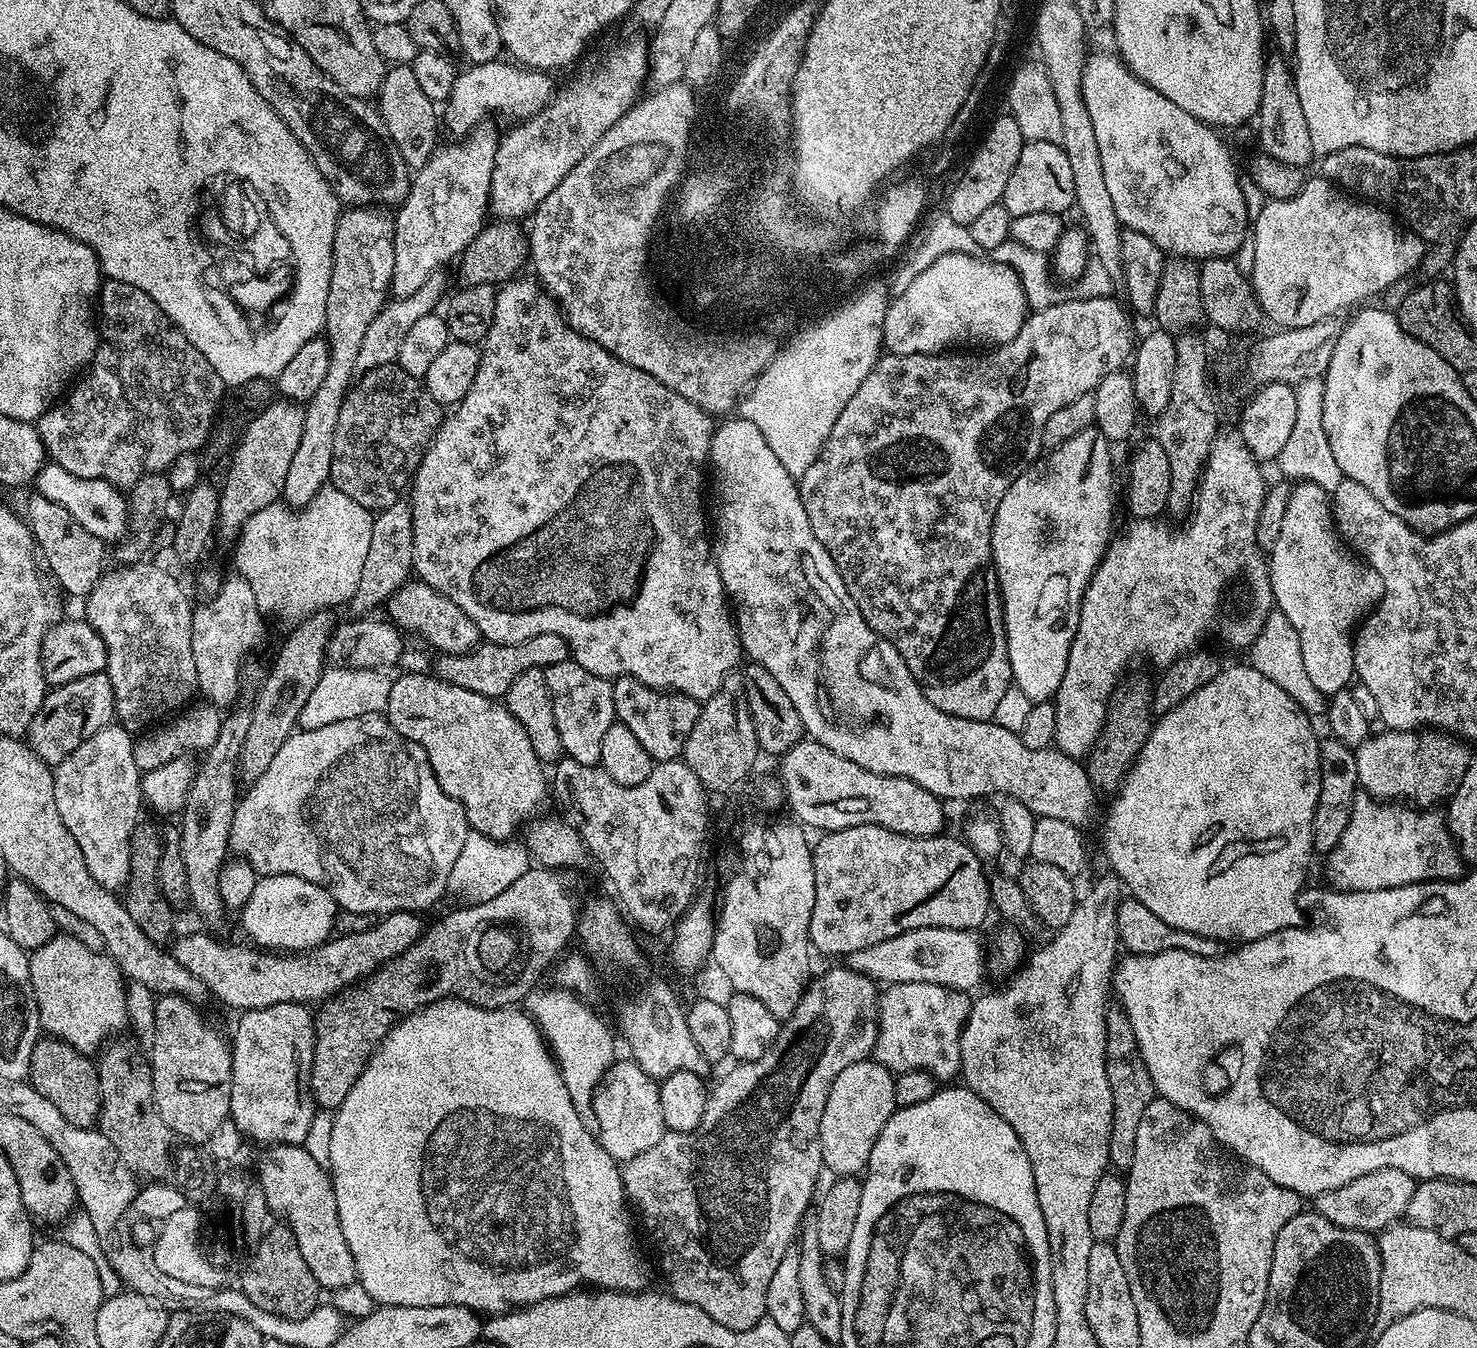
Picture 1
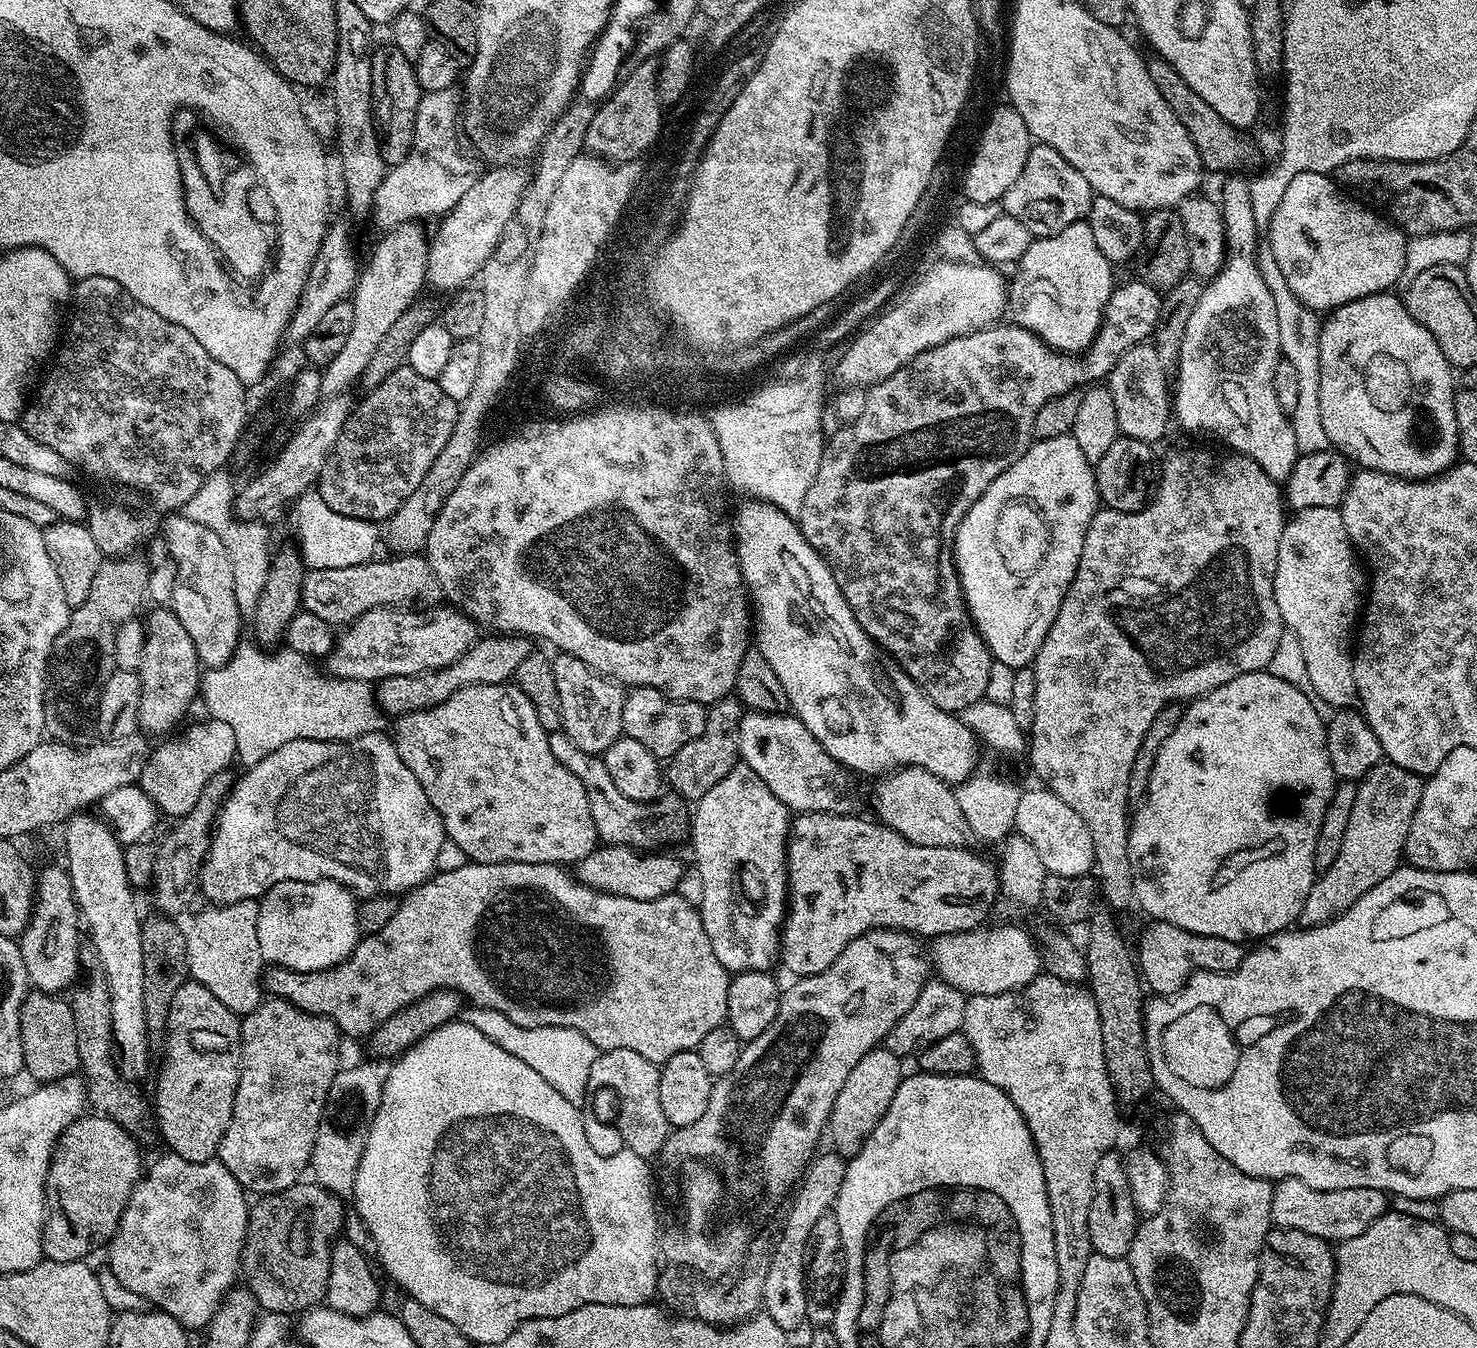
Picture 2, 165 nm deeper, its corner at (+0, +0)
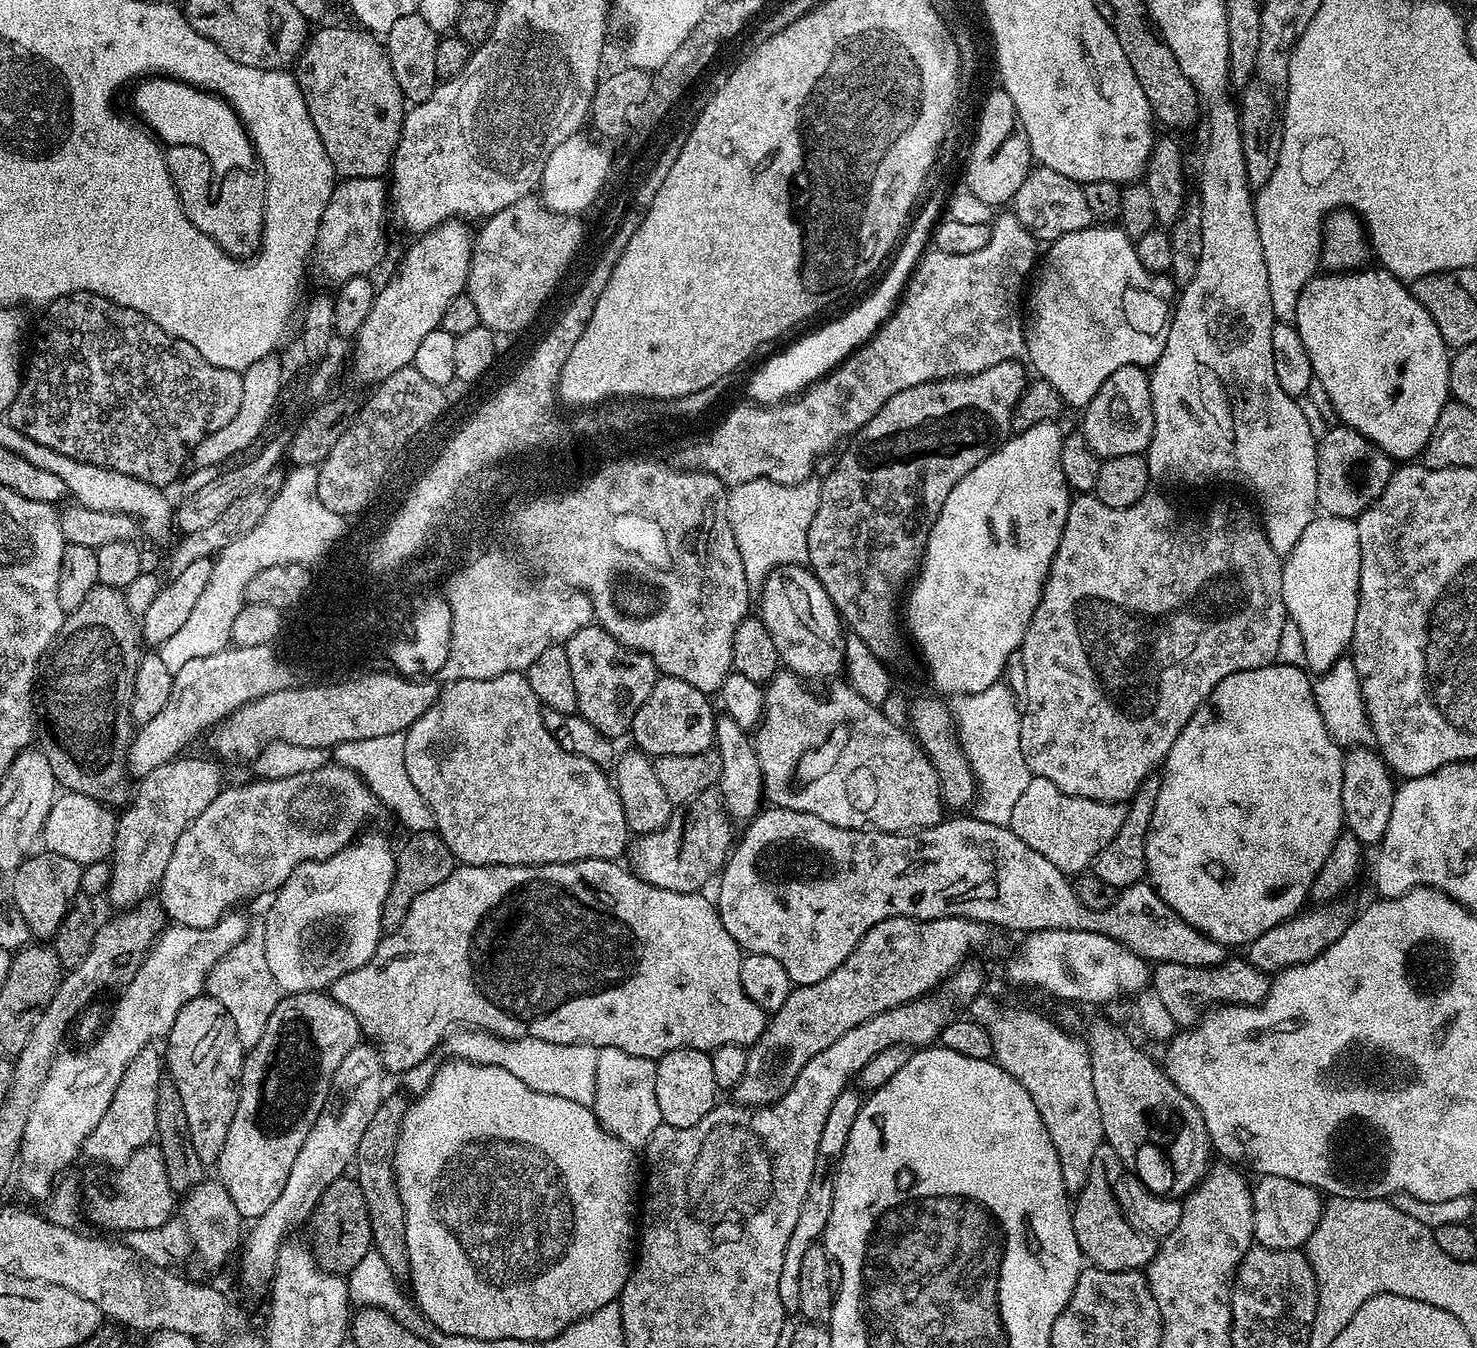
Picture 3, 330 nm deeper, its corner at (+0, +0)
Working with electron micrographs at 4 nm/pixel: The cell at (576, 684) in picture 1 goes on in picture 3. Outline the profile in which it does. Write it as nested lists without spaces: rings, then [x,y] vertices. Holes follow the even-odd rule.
[[[595,622],[578,630],[578,634],[570,637],[562,647],[566,650],[566,662],[570,662],[574,690],[578,690],[576,712],[586,717],[604,736],[617,738],[616,736],[622,735],[623,732],[625,735],[631,729],[634,714],[638,714],[642,702],[646,702],[646,698],[650,698],[650,690],[654,690],[658,679],[656,663],[645,652],[636,652],[632,648],[627,648],[625,644],[619,644],[606,629]]]

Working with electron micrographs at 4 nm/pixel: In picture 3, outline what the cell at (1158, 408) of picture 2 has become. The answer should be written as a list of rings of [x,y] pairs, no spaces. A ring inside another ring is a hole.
[[[1122,366],[1102,382],[1098,394],[1082,409],[1084,421],[1078,424],[1094,454],[1101,458],[1122,454],[1147,453],[1154,434],[1152,381],[1138,366]]]

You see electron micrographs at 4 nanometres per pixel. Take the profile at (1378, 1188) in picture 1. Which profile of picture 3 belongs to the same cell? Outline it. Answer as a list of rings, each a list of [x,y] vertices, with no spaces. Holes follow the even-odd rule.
[[[1260,1176],[1257,1181],[1252,1188],[1255,1243],[1270,1250],[1303,1249],[1324,1212],[1325,1201],[1321,1193],[1290,1178]]]

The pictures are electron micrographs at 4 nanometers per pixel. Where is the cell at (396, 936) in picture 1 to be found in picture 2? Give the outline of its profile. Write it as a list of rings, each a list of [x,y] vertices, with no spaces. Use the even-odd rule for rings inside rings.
[[[465,862],[458,870],[436,872],[424,883],[413,888],[397,903],[394,918],[382,926],[374,934],[364,936],[356,941],[356,949],[340,964],[326,970],[299,972],[289,968],[269,967],[262,976],[262,988],[273,997],[290,1002],[302,1010],[315,1016],[330,1018],[345,1037],[361,1036],[367,1038],[372,1031],[386,1018],[401,1012],[403,1008],[423,998],[426,994],[437,992],[439,988],[449,988],[451,992],[459,992],[469,1005],[478,1008],[498,1010],[510,1018],[510,1022],[518,1022],[518,1026],[533,1028],[534,1026],[566,1026],[586,1034],[590,1042],[600,1052],[610,1050],[634,1050],[634,1054],[642,1054],[657,1066],[664,1065],[674,1054],[691,1052],[699,1049],[702,1038],[710,1034],[710,1030],[721,1027],[727,1021],[726,994],[728,993],[729,972],[722,962],[714,955],[714,946],[710,946],[710,938],[706,938],[706,930],[702,926],[700,909],[681,894],[663,896],[657,900],[639,900],[638,898],[622,898],[599,888],[591,888],[577,880],[567,867],[559,864],[478,864]]]

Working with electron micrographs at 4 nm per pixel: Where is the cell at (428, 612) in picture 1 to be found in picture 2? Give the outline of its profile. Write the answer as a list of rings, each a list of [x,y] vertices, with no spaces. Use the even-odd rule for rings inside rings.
[[[393,555],[392,560],[380,560],[373,558],[366,564],[344,566],[342,569],[311,569],[305,571],[302,590],[300,591],[300,602],[303,611],[310,614],[318,614],[322,622],[333,626],[347,626],[357,620],[366,610],[375,608],[404,608],[412,606],[415,600],[428,600],[424,602],[436,602],[441,599],[440,583],[428,561],[427,555]]]

